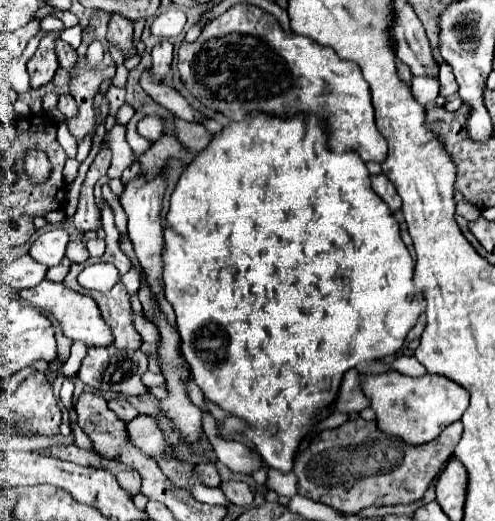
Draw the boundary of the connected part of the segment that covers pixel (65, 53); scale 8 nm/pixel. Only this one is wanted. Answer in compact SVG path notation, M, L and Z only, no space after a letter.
M61 39L55 43L55 53L57 53L57 59L59 59L59 65L61 67L73 67L75 65L75 61L77 61L77 53L75 53L75 49L71 47L71 45L67 45L67 43L63 43Z

